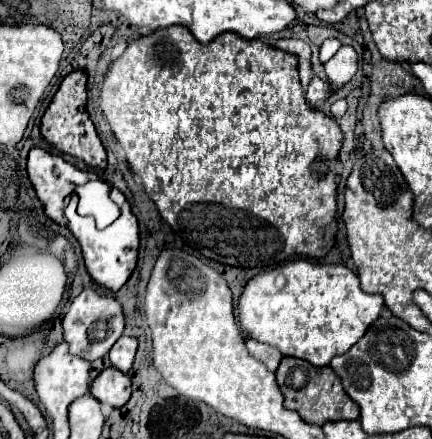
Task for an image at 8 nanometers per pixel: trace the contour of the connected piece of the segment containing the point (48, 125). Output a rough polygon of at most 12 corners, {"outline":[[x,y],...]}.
{"outline":[[71,72],[41,118],[59,152],[91,168],[107,156],[85,110],[87,76]]}

